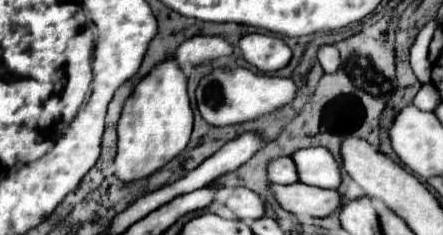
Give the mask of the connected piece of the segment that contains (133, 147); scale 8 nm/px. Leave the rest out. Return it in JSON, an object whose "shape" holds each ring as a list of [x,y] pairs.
{"shape":[[[172,59],[154,67],[150,75],[136,85],[132,97],[126,101],[118,123],[118,155],[114,161],[114,175],[124,183],[150,177],[170,159],[178,157],[182,149],[186,149],[190,135],[192,109],[186,93],[186,77]]]}

